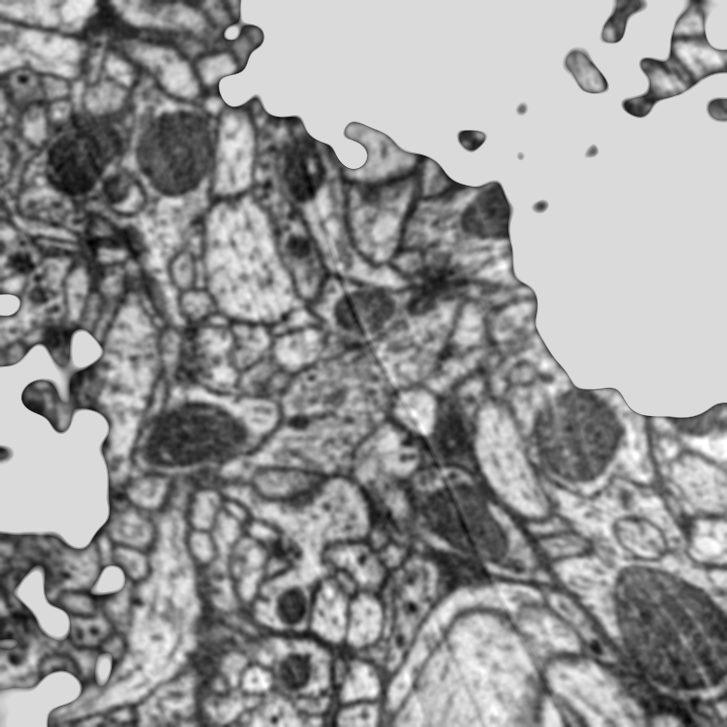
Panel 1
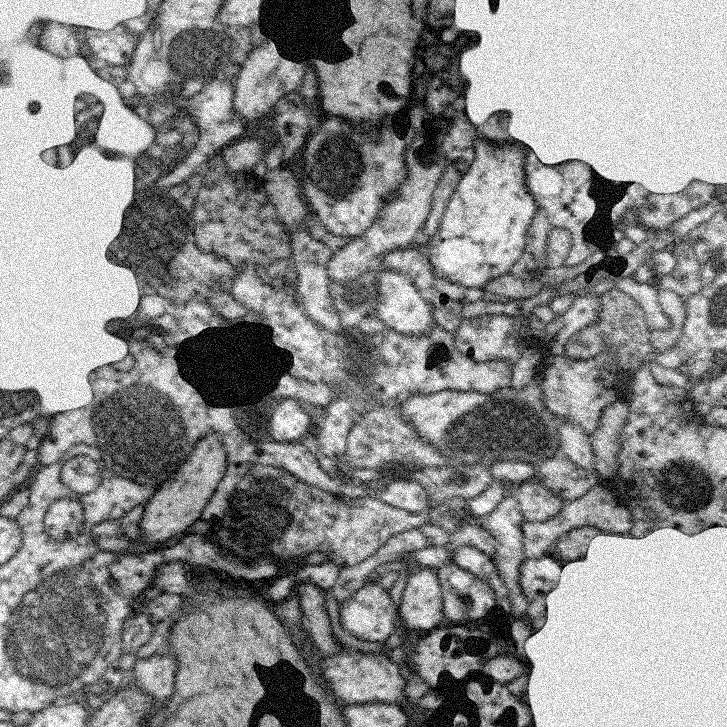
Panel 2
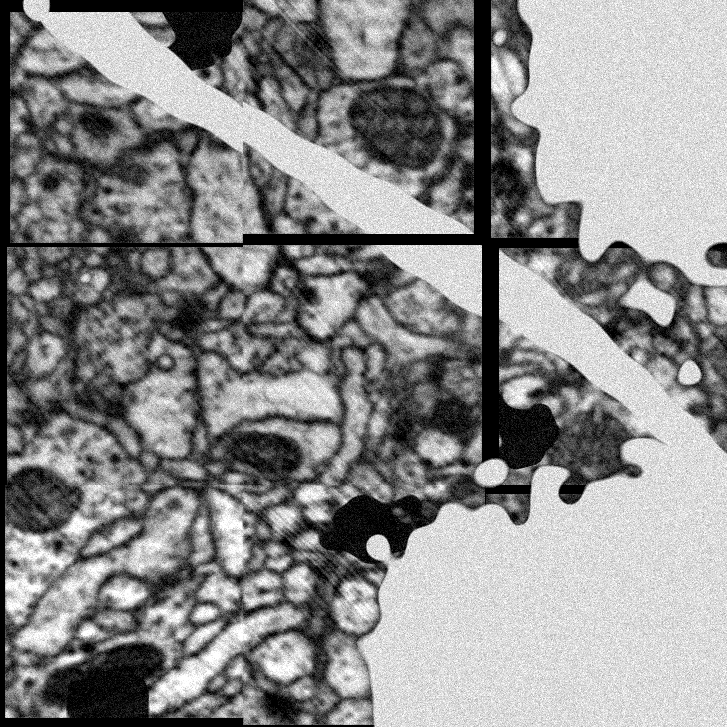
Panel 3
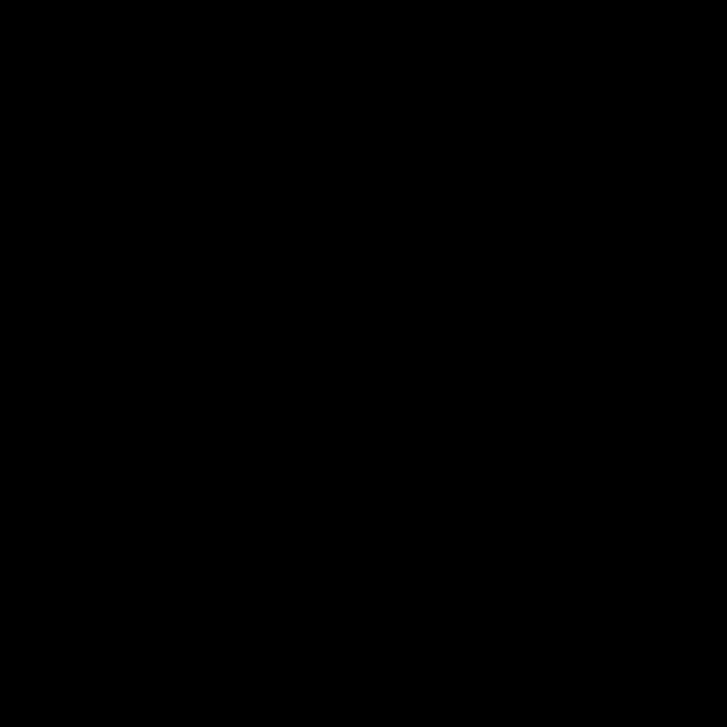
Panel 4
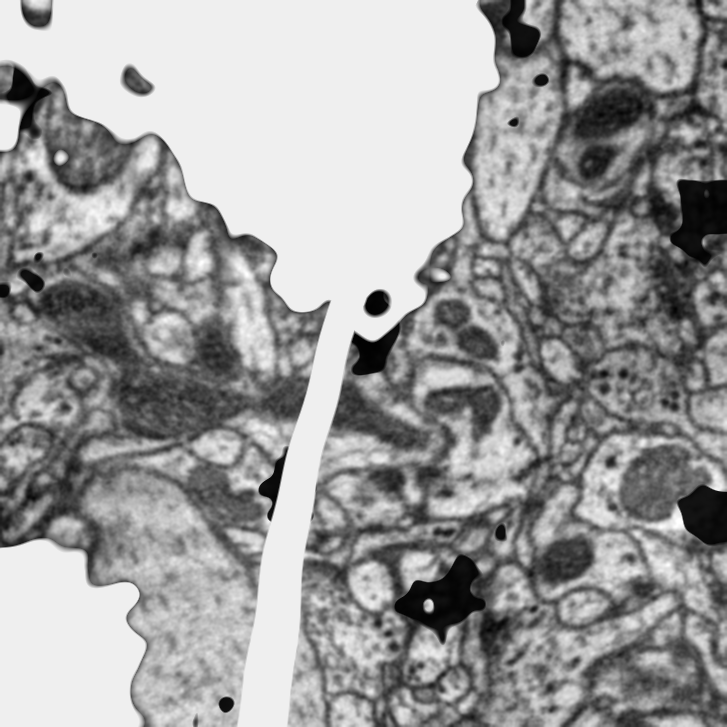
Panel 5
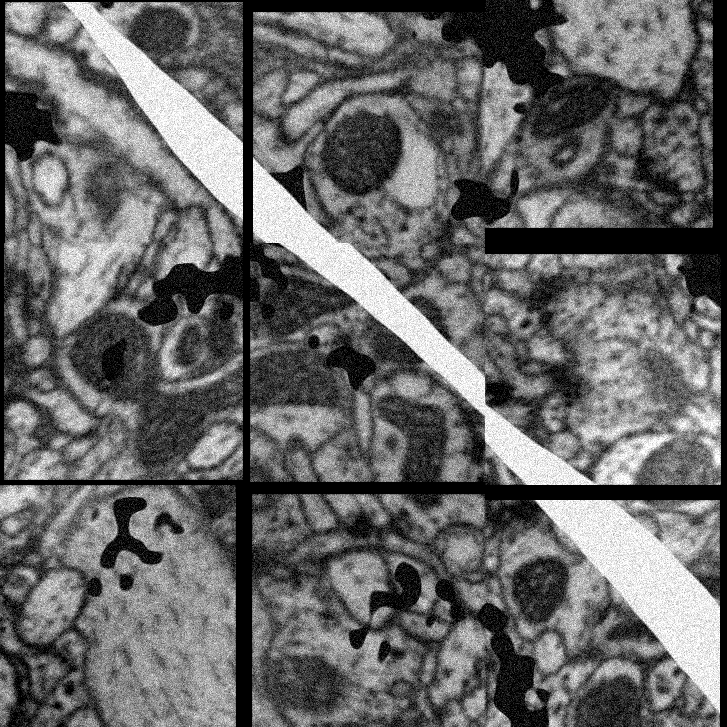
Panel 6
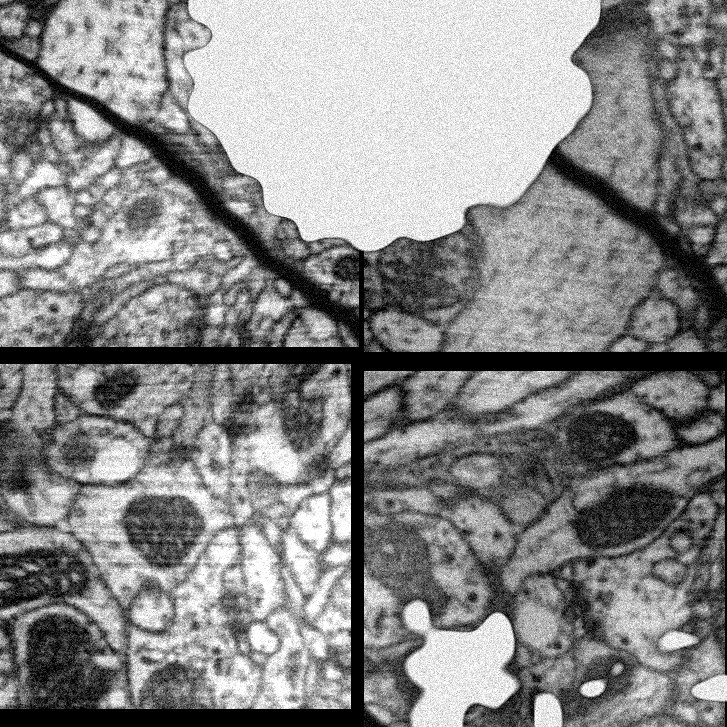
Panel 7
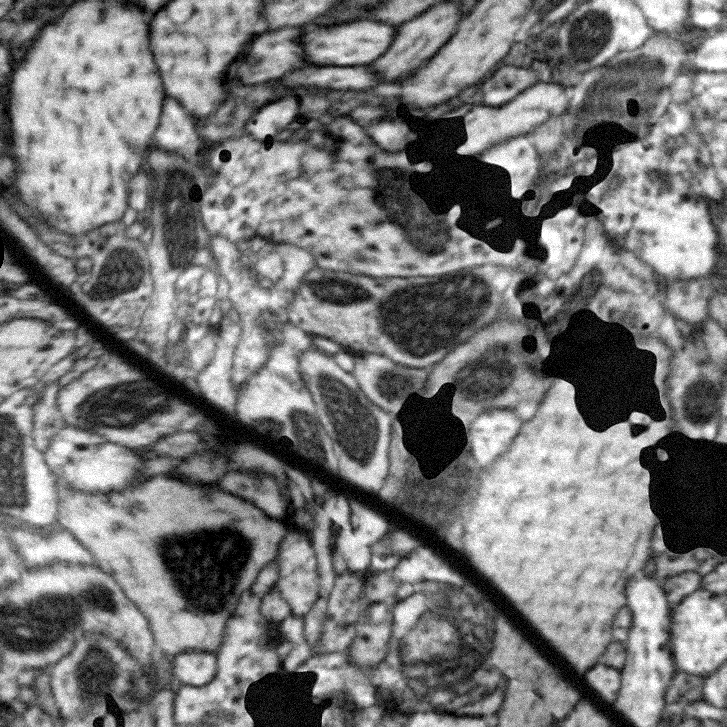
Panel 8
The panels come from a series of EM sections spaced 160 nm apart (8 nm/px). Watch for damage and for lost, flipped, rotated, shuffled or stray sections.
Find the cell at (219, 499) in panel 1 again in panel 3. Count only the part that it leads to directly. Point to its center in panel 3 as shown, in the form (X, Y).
(159, 553)

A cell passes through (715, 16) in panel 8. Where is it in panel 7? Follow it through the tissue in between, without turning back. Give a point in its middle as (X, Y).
(702, 430)

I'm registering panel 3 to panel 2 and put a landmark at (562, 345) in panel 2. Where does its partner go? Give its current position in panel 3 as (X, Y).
(158, 366)

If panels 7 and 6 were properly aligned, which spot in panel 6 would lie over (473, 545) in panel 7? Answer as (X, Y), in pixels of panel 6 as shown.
(287, 158)

